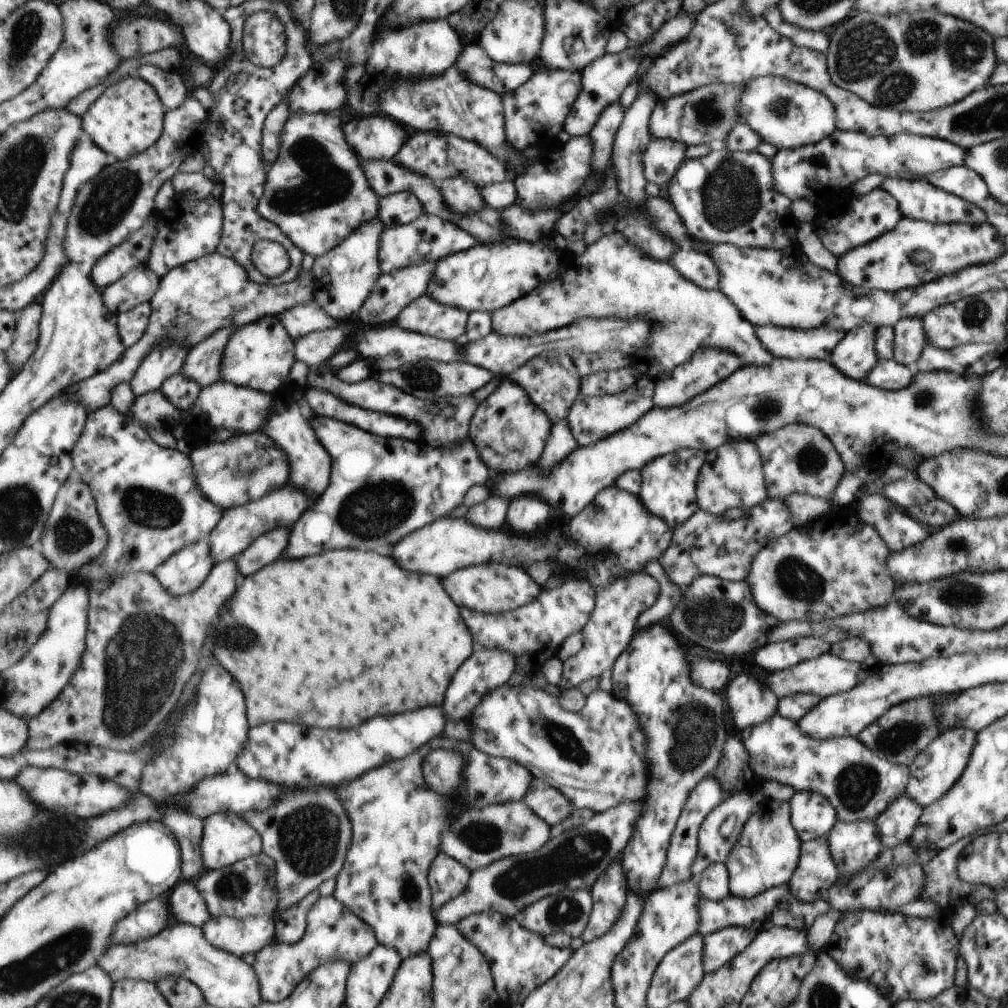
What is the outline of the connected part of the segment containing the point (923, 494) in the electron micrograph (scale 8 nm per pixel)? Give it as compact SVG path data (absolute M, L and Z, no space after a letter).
M916 477L911 481L898 479L889 482L889 484L884 485L881 495L902 510L906 510L914 504L923 504L938 498L930 486Z

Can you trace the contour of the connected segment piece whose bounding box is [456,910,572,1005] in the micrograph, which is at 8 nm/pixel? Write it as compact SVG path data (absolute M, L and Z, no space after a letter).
M481 911L474 915L467 916L456 924L456 927L467 937L475 948L478 948L485 959L490 963L491 976L494 980L494 988L501 1000L505 1004L522 1004L530 991L547 982L570 958L572 950L569 947L557 948L554 945L547 944L543 940L543 935L531 932L518 923L512 917L504 917L502 914L493 911Z

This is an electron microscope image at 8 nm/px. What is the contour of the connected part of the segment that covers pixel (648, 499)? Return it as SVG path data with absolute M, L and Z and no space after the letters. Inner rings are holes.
M679 449L650 460L640 469L642 483L637 495L641 504L649 514L660 518L667 528L674 529L677 525L685 523L697 511L693 486L703 460L705 460L705 452L699 449Z

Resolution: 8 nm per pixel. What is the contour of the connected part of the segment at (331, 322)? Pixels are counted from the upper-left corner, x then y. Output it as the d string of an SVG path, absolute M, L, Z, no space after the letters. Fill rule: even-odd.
M313 300L309 304L299 305L290 311L278 315L277 318L288 328L295 341L315 331L322 331L341 324L328 315L318 303Z

